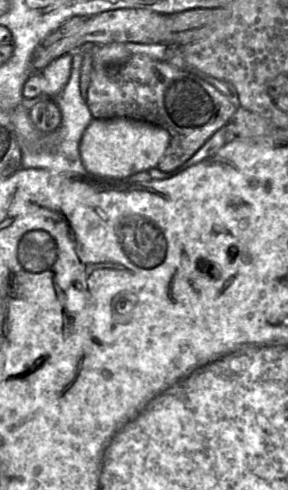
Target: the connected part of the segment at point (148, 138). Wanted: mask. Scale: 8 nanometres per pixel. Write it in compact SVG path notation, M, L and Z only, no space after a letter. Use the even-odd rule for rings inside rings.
M126 117L93 118L80 142L82 164L89 173L106 179L127 178L157 168L170 143L170 134L155 124Z

